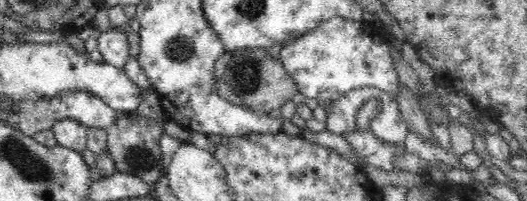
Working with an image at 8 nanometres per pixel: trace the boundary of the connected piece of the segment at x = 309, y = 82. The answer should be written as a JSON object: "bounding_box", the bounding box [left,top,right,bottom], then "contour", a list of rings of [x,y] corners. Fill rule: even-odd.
{"bounding_box":[279,17,401,109],"contour":[[[332,17],[293,42],[288,42],[280,51],[279,59],[298,86],[298,91],[306,99],[316,99],[327,109],[344,94],[364,86],[373,86],[396,98],[401,84],[384,32],[376,22]]]}

